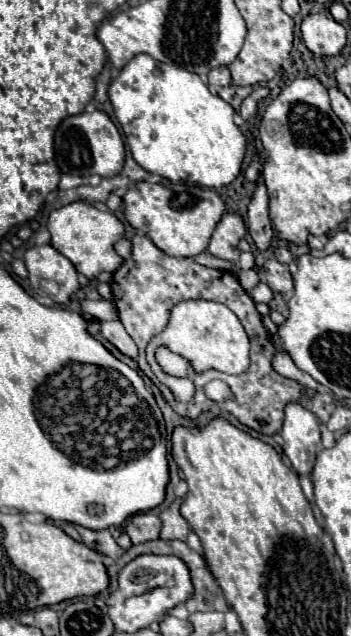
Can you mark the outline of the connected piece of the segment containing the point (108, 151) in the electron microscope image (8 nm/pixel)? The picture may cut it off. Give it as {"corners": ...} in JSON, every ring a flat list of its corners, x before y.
{"corners":[[104,111,94,113,80,113,66,117,54,137,54,151,56,151,56,163,62,173,78,175,90,175,98,173,100,177,112,177,116,175,124,165,124,141,120,137,120,131,112,123,112,119]]}

